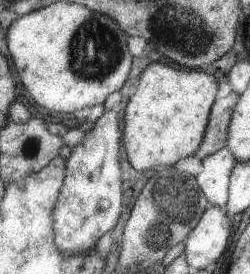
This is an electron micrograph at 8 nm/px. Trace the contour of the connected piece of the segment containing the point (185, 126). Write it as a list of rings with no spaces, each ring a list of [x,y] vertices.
[[[159,62],[149,64],[141,72],[139,78],[141,78],[139,90],[131,98],[131,102],[127,104],[127,110],[125,110],[125,150],[127,150],[129,164],[133,168],[137,168],[139,172],[151,170],[155,174],[159,168],[171,168],[177,162],[181,162],[183,158],[191,158],[193,154],[199,152],[199,148],[205,142],[211,112],[213,112],[215,102],[219,100],[217,96],[221,94],[221,90],[219,90],[217,80],[207,72],[201,72],[201,70],[181,72],[181,70],[163,66]]]

